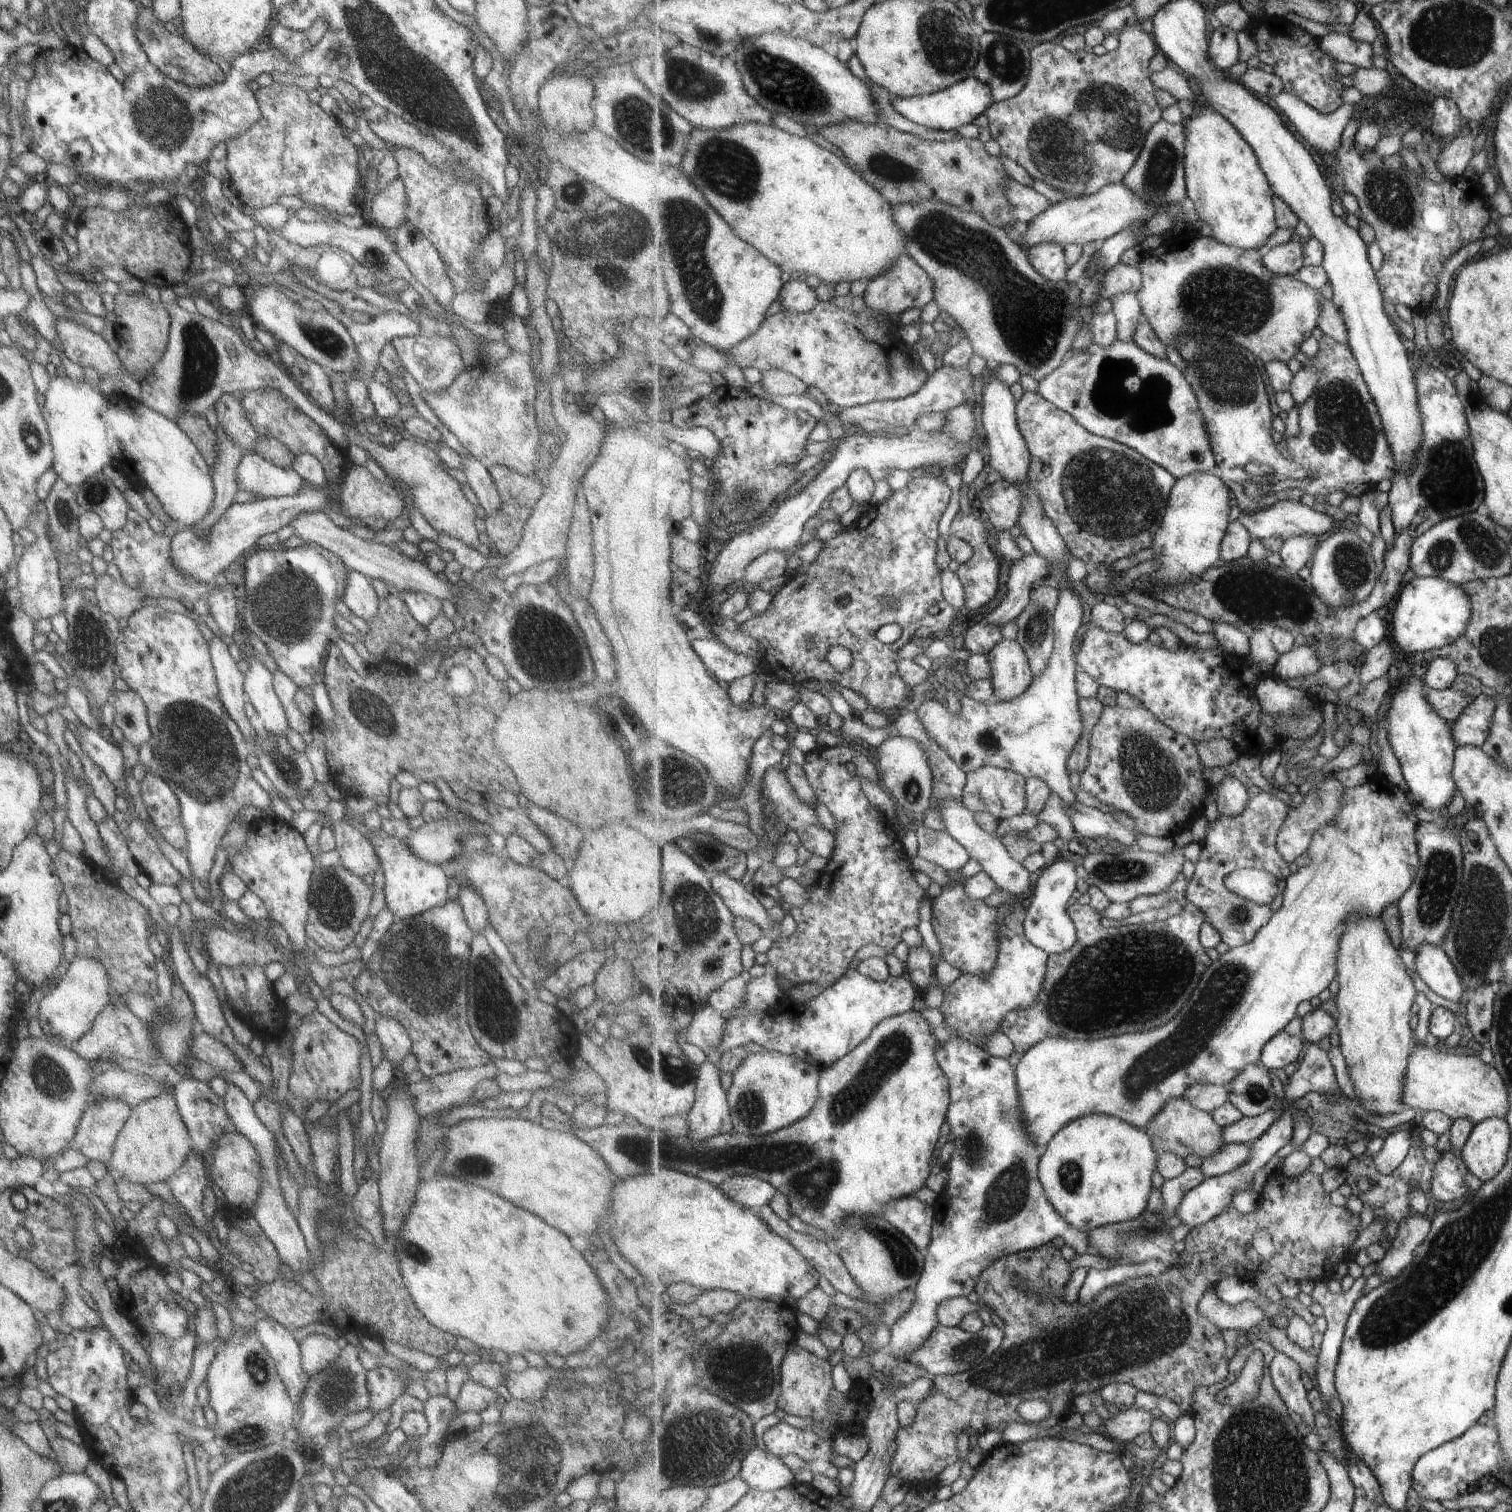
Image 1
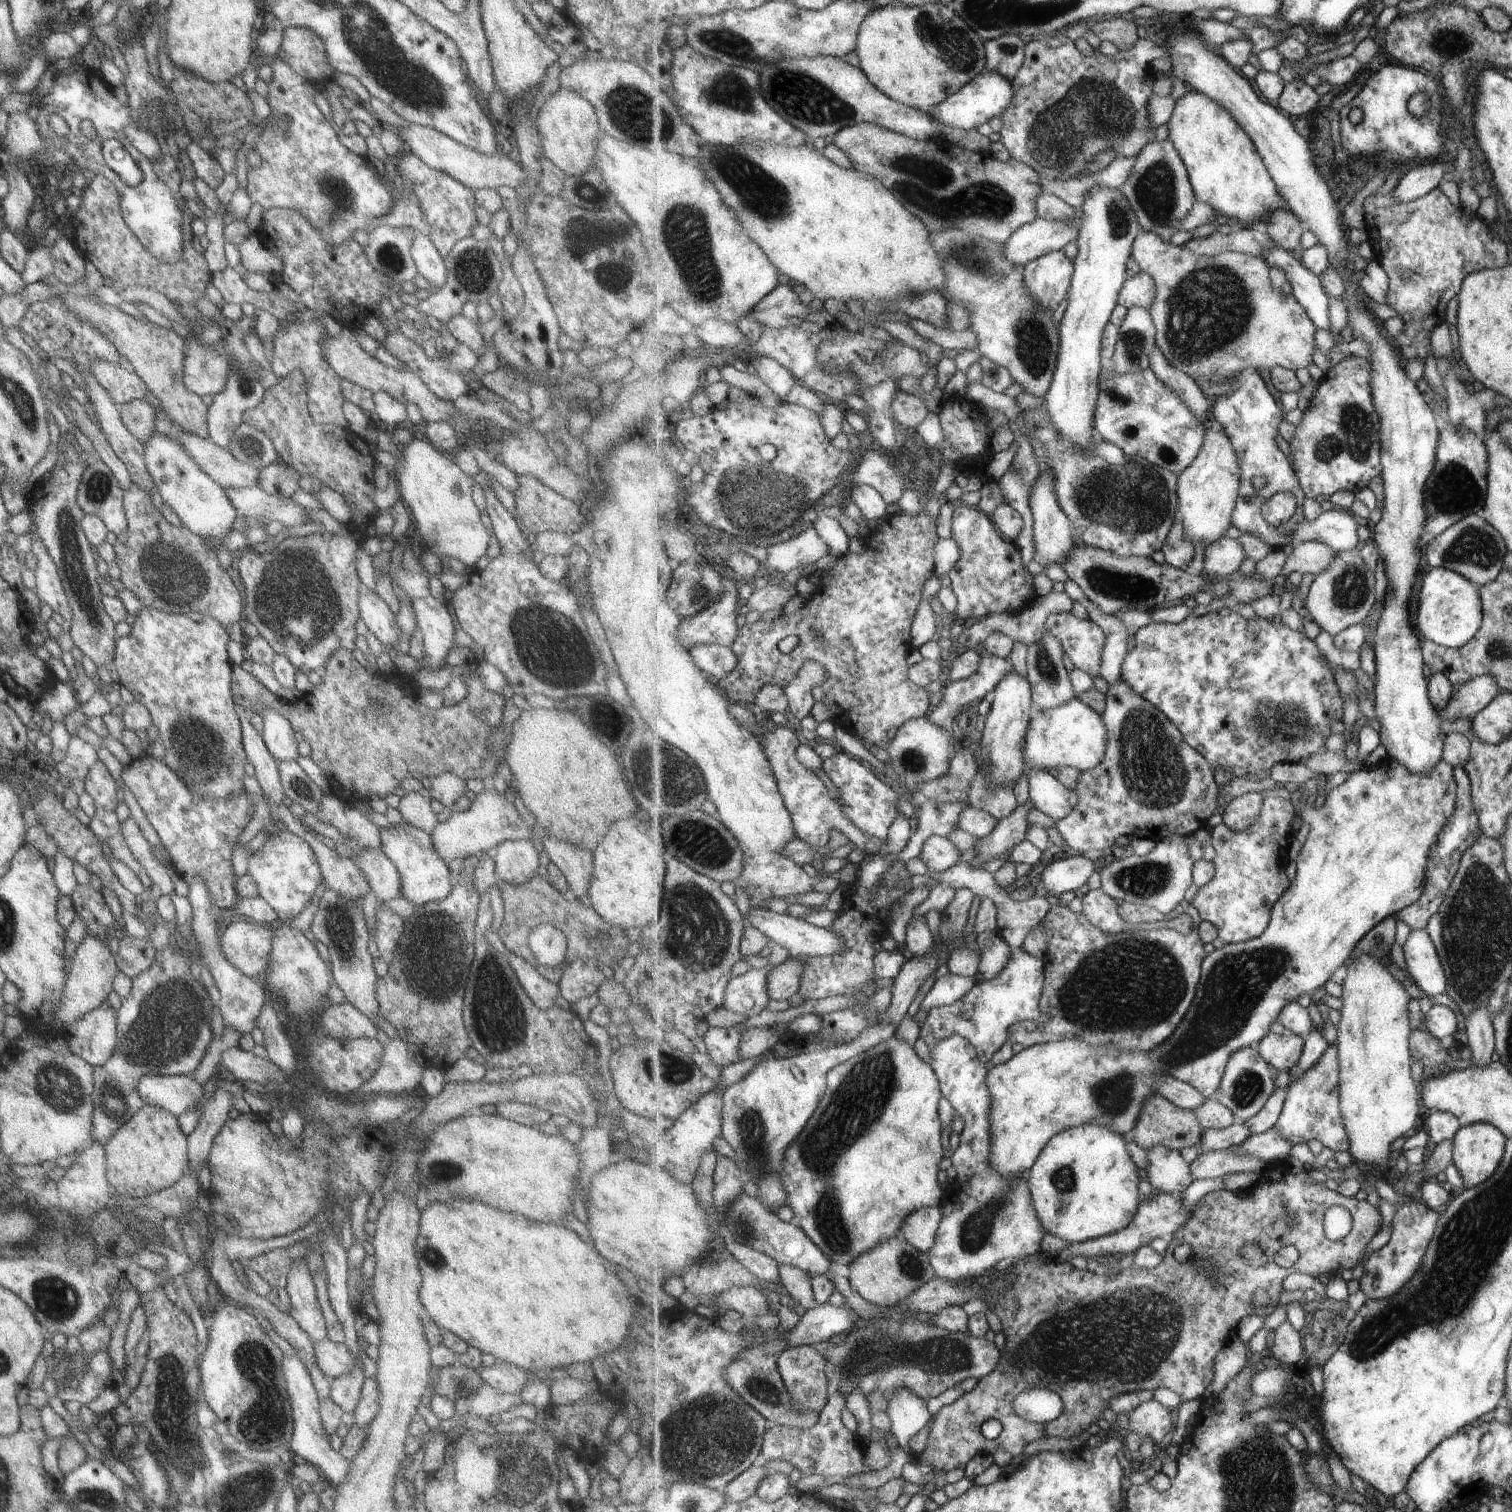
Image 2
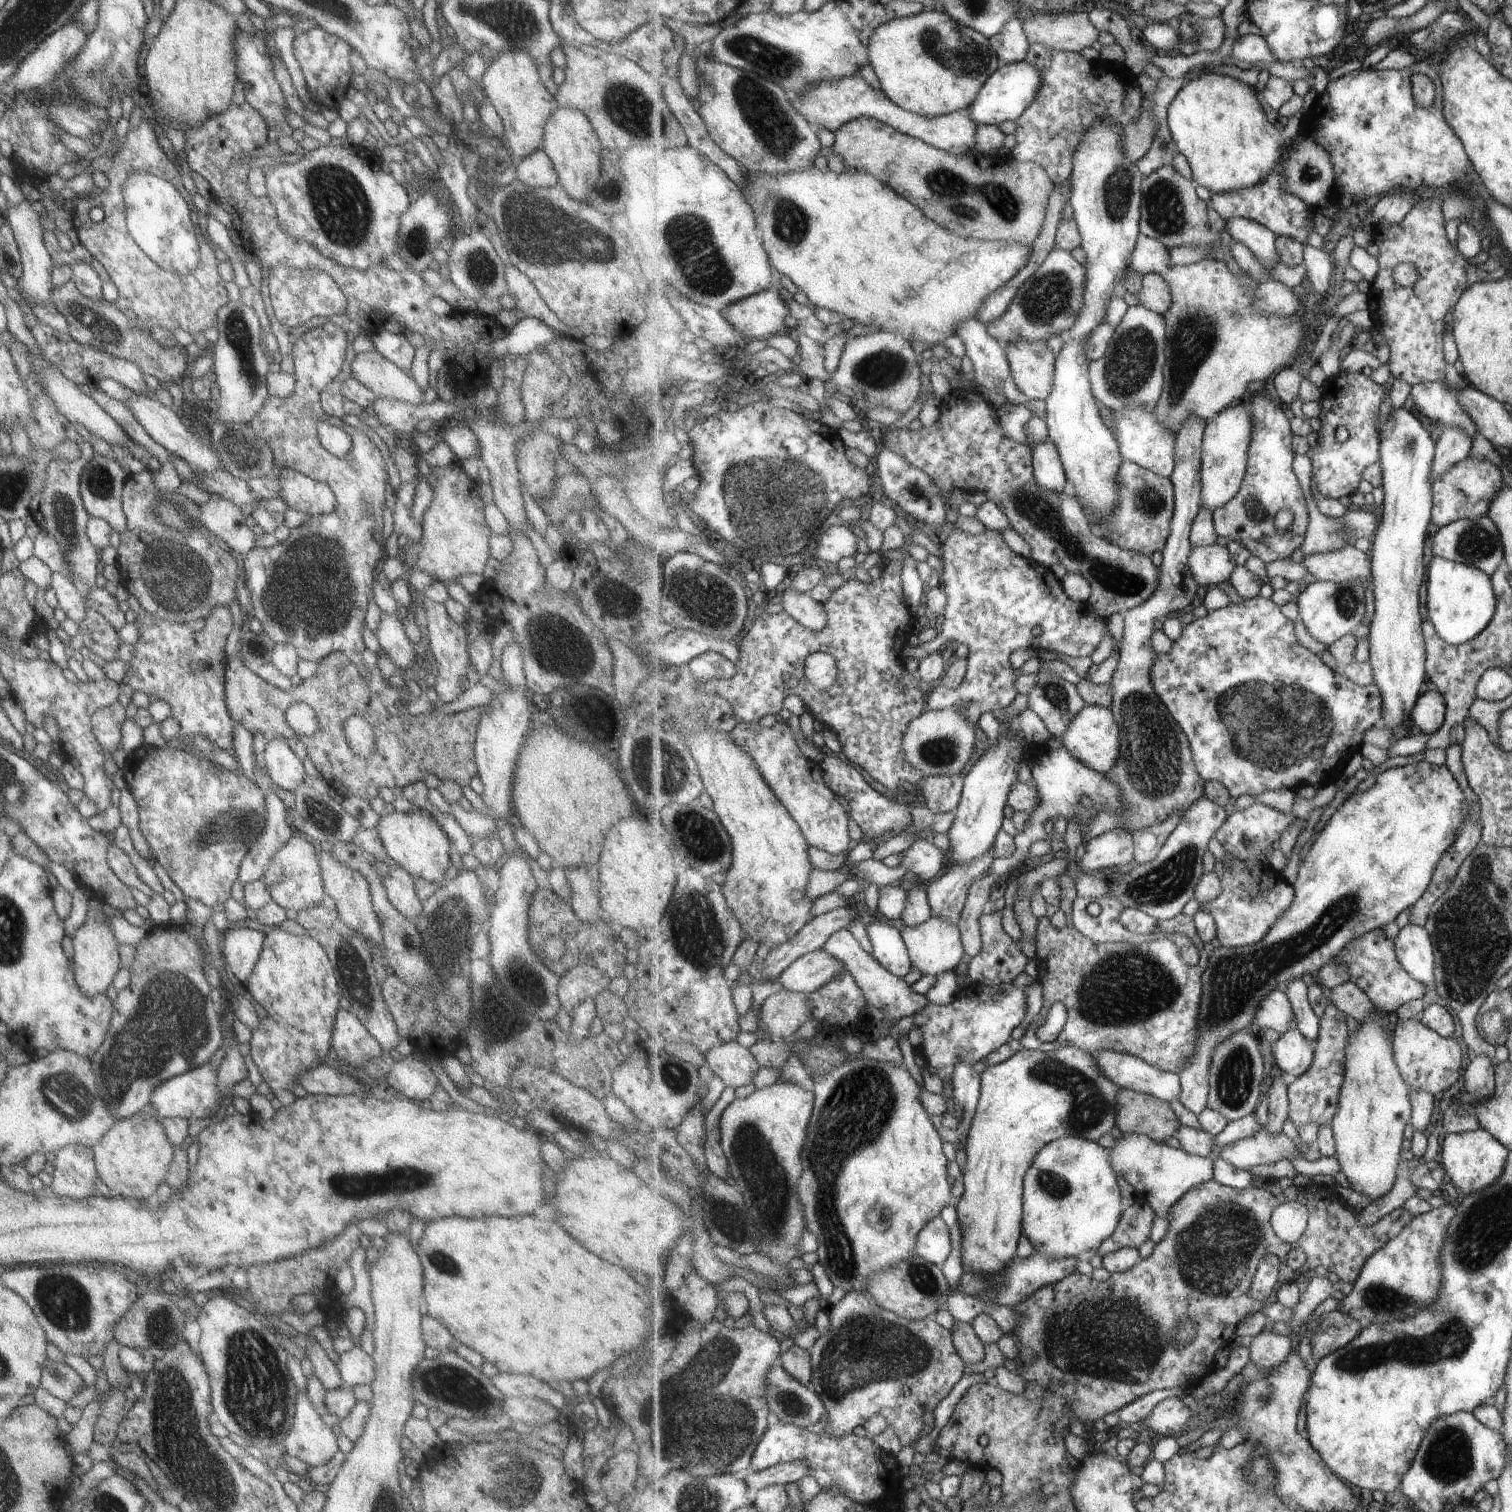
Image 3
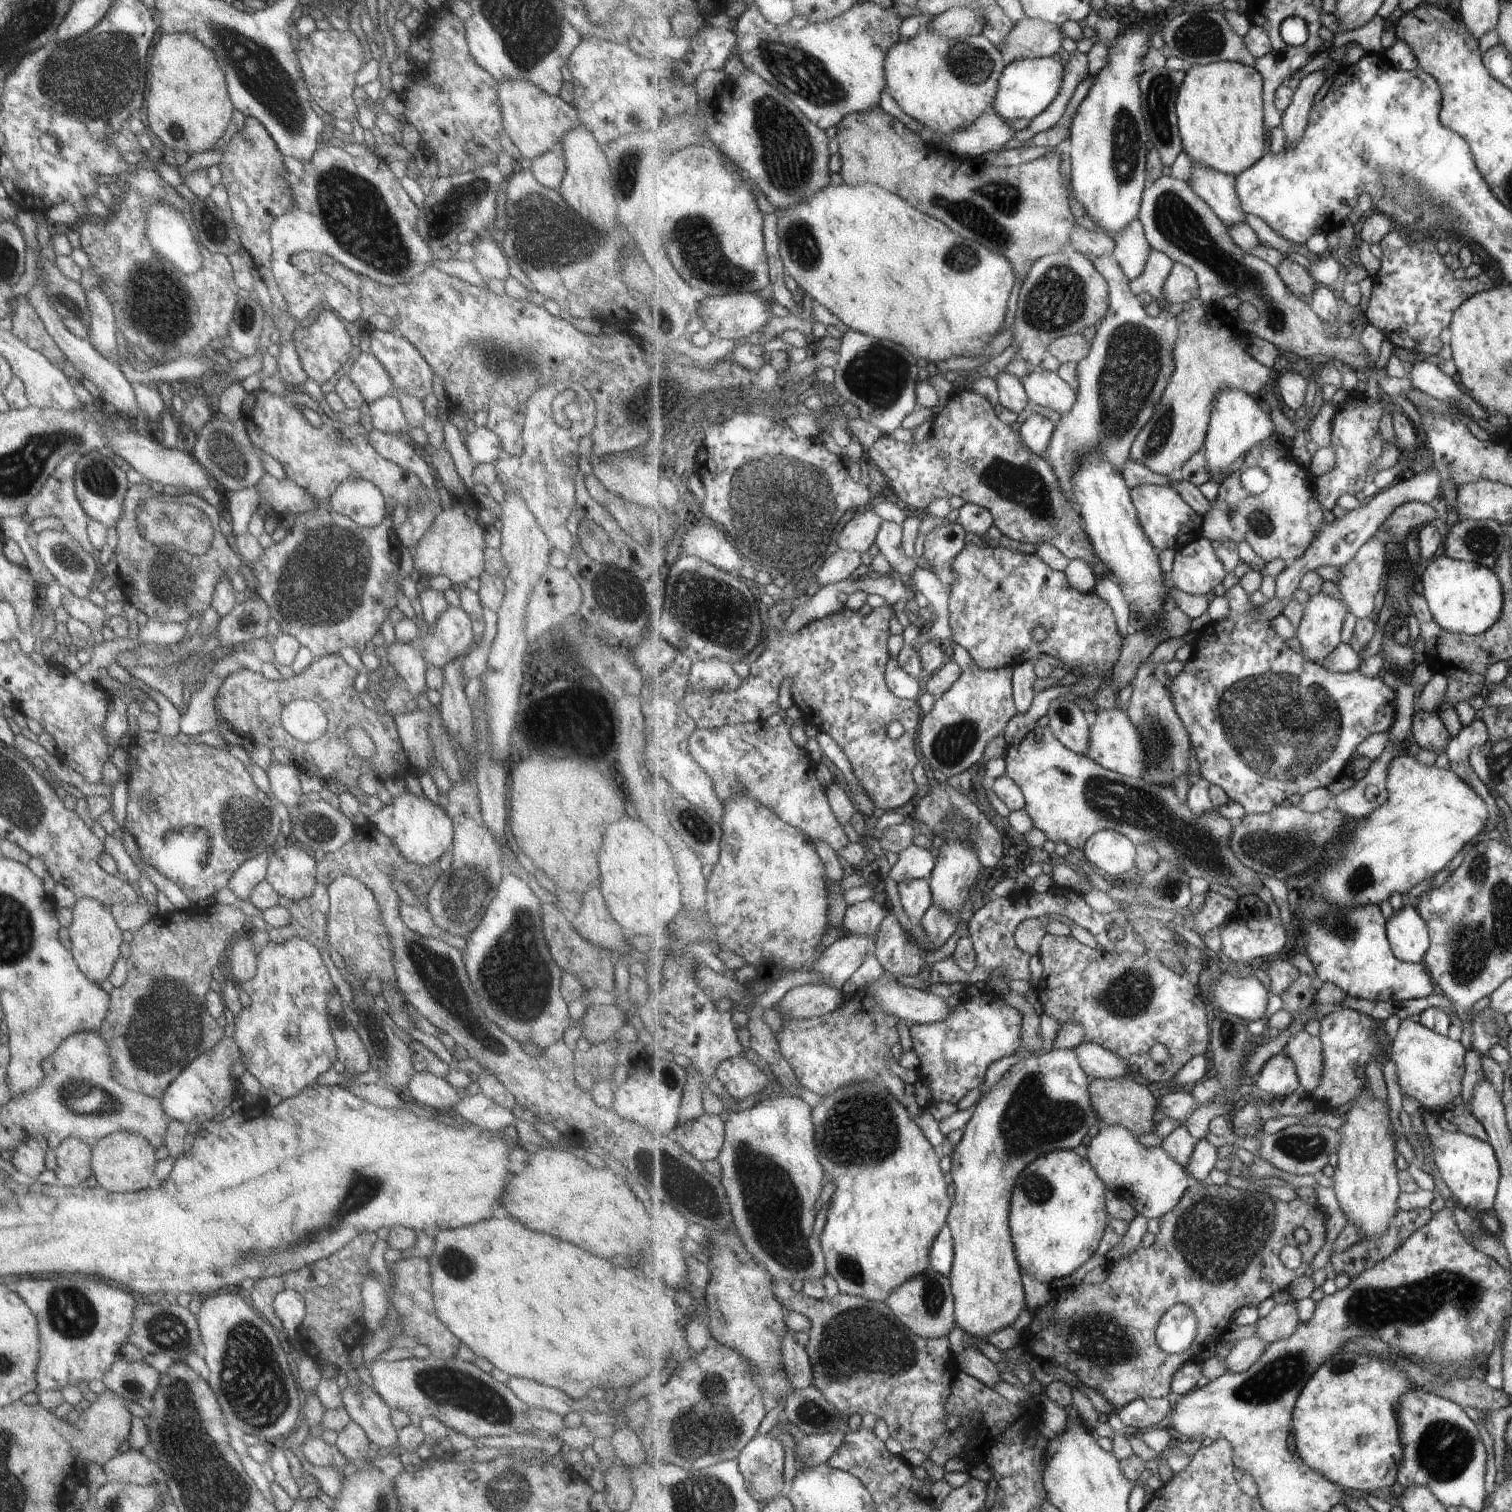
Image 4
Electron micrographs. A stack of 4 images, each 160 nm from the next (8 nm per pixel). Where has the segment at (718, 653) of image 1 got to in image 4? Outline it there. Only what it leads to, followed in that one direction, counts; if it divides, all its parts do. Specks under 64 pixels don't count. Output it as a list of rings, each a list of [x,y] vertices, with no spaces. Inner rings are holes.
[[[712,658],[706,661],[694,660],[688,688],[695,691],[734,691],[743,683],[744,680],[732,664]]]

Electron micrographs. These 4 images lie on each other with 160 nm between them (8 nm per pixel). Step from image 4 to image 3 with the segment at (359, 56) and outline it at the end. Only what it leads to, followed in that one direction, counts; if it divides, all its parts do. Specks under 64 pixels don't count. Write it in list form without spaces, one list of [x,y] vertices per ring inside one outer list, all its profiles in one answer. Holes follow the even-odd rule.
[[[316,27],[305,32],[298,32],[292,42],[292,51],[303,73],[308,96],[313,104],[337,110],[345,96],[352,74],[349,67],[351,60],[349,43]]]

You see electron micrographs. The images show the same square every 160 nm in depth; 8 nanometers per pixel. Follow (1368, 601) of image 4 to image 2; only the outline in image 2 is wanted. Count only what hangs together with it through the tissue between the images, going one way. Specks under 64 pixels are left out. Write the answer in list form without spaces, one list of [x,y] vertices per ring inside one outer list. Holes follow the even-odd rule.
[[[1305,541],[1296,544],[1293,554],[1287,559],[1287,572],[1299,572],[1312,574],[1317,578],[1323,571],[1329,568],[1332,560],[1336,557],[1329,545],[1319,541]]]

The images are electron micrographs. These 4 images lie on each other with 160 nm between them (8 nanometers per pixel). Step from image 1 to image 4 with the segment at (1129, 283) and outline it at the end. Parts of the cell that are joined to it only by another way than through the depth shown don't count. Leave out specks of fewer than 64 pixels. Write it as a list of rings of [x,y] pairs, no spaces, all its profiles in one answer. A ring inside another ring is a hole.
[[[1177,262],[1169,278],[1165,281],[1166,297],[1172,302],[1188,303],[1191,299],[1200,296],[1200,282],[1198,274],[1182,262]]]

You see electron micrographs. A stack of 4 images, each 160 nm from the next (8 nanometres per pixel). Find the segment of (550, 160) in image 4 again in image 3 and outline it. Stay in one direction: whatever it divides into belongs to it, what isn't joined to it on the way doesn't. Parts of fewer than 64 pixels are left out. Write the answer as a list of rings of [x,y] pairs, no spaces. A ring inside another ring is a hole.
[[[535,150],[515,164],[515,179],[530,187],[543,188],[556,184],[556,174],[549,157]]]

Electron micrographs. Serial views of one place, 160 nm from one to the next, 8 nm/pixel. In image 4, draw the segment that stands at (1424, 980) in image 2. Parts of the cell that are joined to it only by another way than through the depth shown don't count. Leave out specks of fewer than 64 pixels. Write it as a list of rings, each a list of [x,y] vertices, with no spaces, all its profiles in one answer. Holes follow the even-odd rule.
[[[1433,878],[1424,880],[1405,893],[1402,909],[1395,911],[1391,918],[1386,919],[1392,951],[1398,959],[1408,963],[1423,963],[1430,949],[1429,927],[1413,902],[1430,888],[1432,880]]]

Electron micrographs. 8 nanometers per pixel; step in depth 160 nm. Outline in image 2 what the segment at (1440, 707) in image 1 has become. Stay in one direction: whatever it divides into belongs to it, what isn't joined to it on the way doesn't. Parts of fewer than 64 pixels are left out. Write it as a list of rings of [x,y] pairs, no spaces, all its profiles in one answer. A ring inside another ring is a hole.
[[[1489,673],[1470,678],[1469,682],[1455,687],[1455,692],[1449,706],[1443,712],[1443,717],[1453,722],[1458,721],[1458,718],[1474,717],[1487,708],[1501,692],[1504,691],[1501,690],[1497,678]]]

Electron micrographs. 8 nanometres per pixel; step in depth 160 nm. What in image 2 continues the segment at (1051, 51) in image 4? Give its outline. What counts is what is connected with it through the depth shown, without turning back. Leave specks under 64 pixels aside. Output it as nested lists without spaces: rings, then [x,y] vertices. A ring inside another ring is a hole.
[[[1123,18],[1096,20],[1089,26],[1089,32],[1101,40],[1109,40],[1121,51],[1134,47],[1140,39],[1137,36],[1137,25]]]

